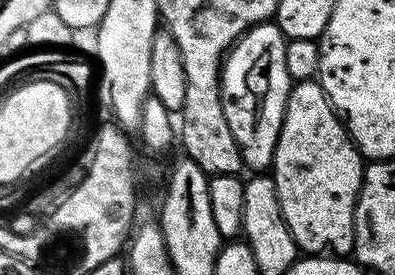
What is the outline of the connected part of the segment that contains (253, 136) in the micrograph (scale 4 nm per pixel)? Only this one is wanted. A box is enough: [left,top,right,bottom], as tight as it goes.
[220,23,294,171]

